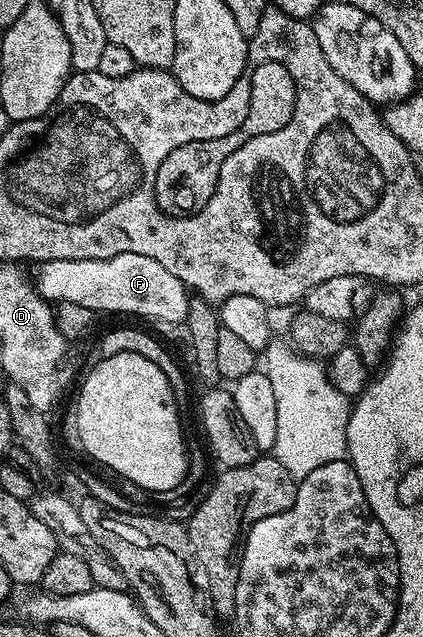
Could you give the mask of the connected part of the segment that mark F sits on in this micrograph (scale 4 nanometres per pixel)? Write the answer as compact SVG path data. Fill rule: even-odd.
M123 253L95 261L46 261L39 266L34 288L45 301L69 301L100 313L133 313L152 321L179 326L188 314L189 290L162 263L146 255Z

